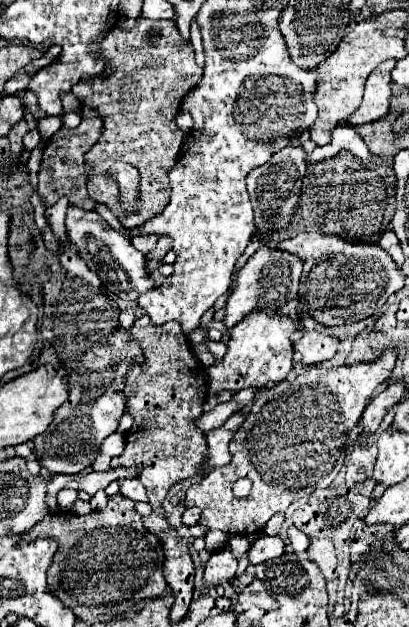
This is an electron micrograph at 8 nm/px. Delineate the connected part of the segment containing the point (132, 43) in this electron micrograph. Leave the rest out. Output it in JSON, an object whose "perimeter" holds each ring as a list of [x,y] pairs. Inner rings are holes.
{"perimeter":[[[139,17],[137,27],[131,31],[115,27],[109,31],[105,41],[101,41],[101,49],[97,53],[107,65],[113,63],[113,75],[95,79],[93,83],[79,81],[71,89],[83,105],[97,109],[105,121],[101,139],[85,155],[89,165],[89,195],[119,215],[119,189],[107,171],[115,161],[125,161],[137,167],[143,181],[137,201],[139,213],[119,217],[123,227],[133,229],[143,225],[149,217],[153,217],[153,213],[161,213],[161,209],[169,203],[171,185],[167,173],[173,167],[173,161],[177,161],[183,141],[183,131],[177,127],[175,119],[183,97],[197,85],[203,69],[195,63],[191,43],[181,39],[176,24],[171,20],[150,23]]]}

